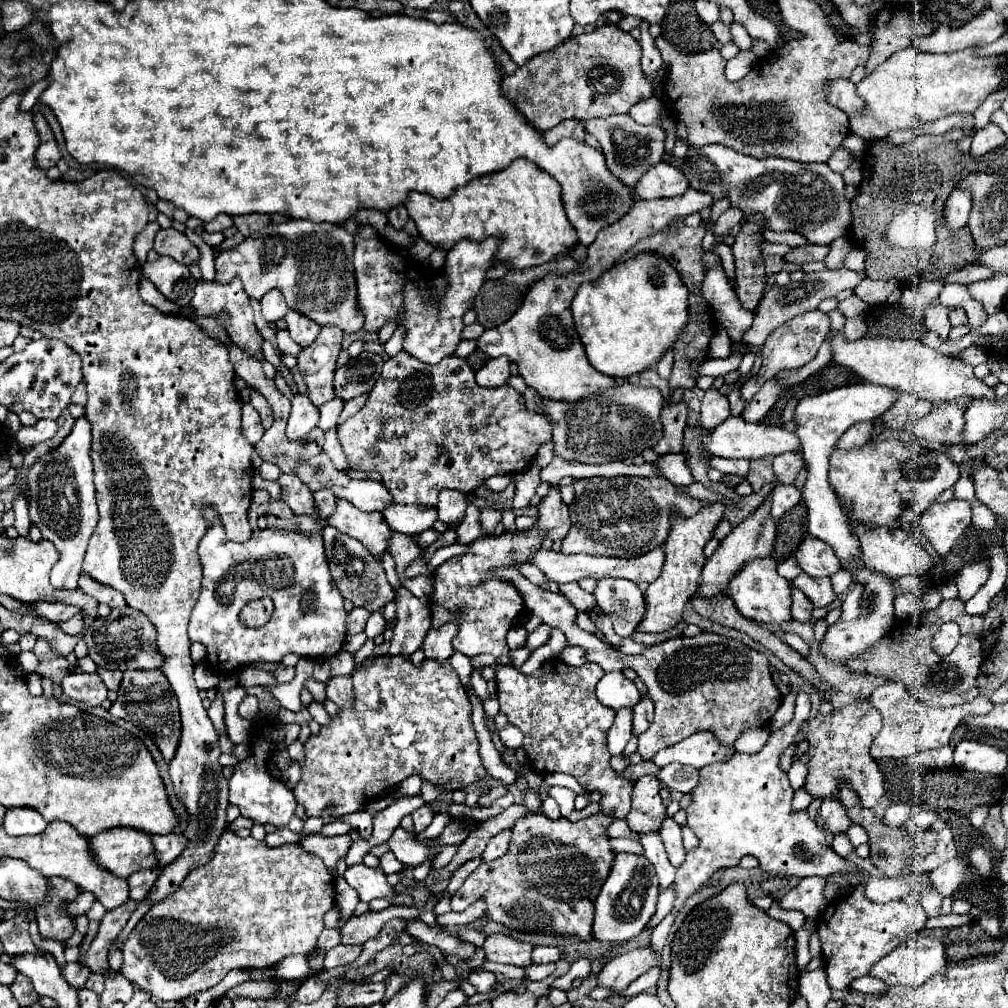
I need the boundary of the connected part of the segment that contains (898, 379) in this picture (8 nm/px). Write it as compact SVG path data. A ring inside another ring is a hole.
M836 333L832 339L834 355L832 359L838 365L844 365L858 373L862 379L876 383L876 385L888 385L896 387L904 393L914 393L920 399L926 399L930 403L944 403L944 401L956 401L960 397L970 399L994 399L996 393L992 387L984 385L980 379L976 379L970 365L960 363L954 357L942 355L930 347L926 347L922 341L902 341L902 339L858 339L848 343L844 339L844 333Z

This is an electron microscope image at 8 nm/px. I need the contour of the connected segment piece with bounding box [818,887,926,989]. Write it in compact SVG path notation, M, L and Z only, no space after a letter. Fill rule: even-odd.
M854 887L850 895L832 901L826 911L826 915L818 917L818 935L822 941L828 985L832 989L848 989L854 979L868 975L874 961L882 959L914 933L922 931L926 921L926 913L922 907L908 905L906 901L890 901L878 905L866 901L866 895L858 887Z

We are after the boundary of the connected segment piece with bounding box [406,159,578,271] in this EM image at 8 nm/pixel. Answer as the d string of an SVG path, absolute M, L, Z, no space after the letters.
M516 159L516 163L498 173L478 177L464 187L458 187L454 195L444 201L414 191L408 197L406 209L416 223L420 237L444 251L450 251L452 245L462 239L502 239L502 245L496 249L494 263L506 263L512 271L554 261L578 243L574 227L562 209L560 185L526 159Z

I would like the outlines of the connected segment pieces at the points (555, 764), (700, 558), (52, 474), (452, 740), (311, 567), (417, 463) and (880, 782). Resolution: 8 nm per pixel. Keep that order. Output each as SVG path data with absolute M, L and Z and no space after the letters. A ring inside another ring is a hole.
M481 654L470 659L474 668L496 667L498 703L500 711L524 733L524 749L528 753L528 765L542 773L568 773L584 789L604 793L600 801L602 813L610 817L626 817L630 813L632 787L626 779L618 777L610 769L610 753L606 753L606 733L614 721L614 711L606 709L596 699L596 683L604 675L600 665L584 663L582 667L570 667L564 661L546 661L542 665L542 677L522 675L516 667L502 665L496 657ZM485 658L490 662L481 663Z
M710 503L706 509L698 511L694 517L672 517L672 531L666 539L666 565L662 567L662 573L658 581L650 583L646 589L646 615L638 623L638 631L642 633L662 633L672 629L682 621L686 603L696 595L700 587L700 573L706 563L704 557L704 545L712 539L716 525L724 519L724 505L722 503Z
M80 417L74 423L72 433L66 441L40 463L30 469L30 519L42 531L44 539L52 541L60 559L52 567L50 583L54 589L78 589L78 573L84 561L88 539L98 523L98 507L92 483L92 461L90 461L90 423Z
M384 655L374 661L366 659L352 675L352 681L354 707L342 709L340 717L334 717L328 727L320 729L320 735L312 735L304 745L306 761L294 797L306 809L308 817L318 817L326 807L334 807L332 817L342 819L358 811L366 799L394 789L410 775L418 775L446 793L466 789L488 775L480 761L480 743L472 727L472 705L448 661L446 665L424 661L422 667L414 667L410 659Z
M214 523L202 537L198 553L204 567L204 579L200 599L192 609L188 635L190 641L198 641L206 647L208 665L216 673L234 673L256 661L274 663L288 653L296 653L298 657L320 659L332 657L342 649L346 637L344 599L330 577L322 537L302 537L300 533L290 533L282 529L260 529L246 543L234 543L224 541L224 533L220 533L220 527ZM262 597L270 597L274 603L272 619L256 629L244 627L240 623L240 611L246 603Z
M400 351L396 357L390 357L384 367L382 373L374 385L374 389L370 391L370 397L366 401L366 405L352 417L348 417L344 421L344 425L338 425L338 439L342 443L342 449L350 461L350 467L356 471L376 471L382 475L384 487L390 491L390 495L394 497L396 503L402 505L428 505L428 507L436 507L438 503L438 493L442 489L454 489L460 493L474 493L488 477L492 475L500 475L500 473L522 473L532 459L536 457L536 451L540 449L540 445L548 443L552 437L552 425L548 421L548 417L538 415L538 413L530 413L526 409L522 409L522 395L518 391L514 391L510 385L504 385L502 389L482 389L480 385L476 385L474 381L474 371L470 369L470 365L466 363L466 359L460 359L456 355L450 355L446 359L442 359L438 365L428 365L418 361L416 357L410 357L410 353Z
M860 699L860 701L850 701L844 707L830 711L828 715L824 713L816 713L812 719L808 719L808 731L806 731L806 741L810 743L808 747L808 777L804 783L804 789L812 795L812 799L830 799L830 797L838 797L840 793L840 783L846 783L854 789L854 793L860 797L862 807L874 807L880 797L886 791L886 783L884 777L878 769L878 763L870 757L870 745L876 739L878 731L882 729L882 717L880 711L870 703L870 699Z

